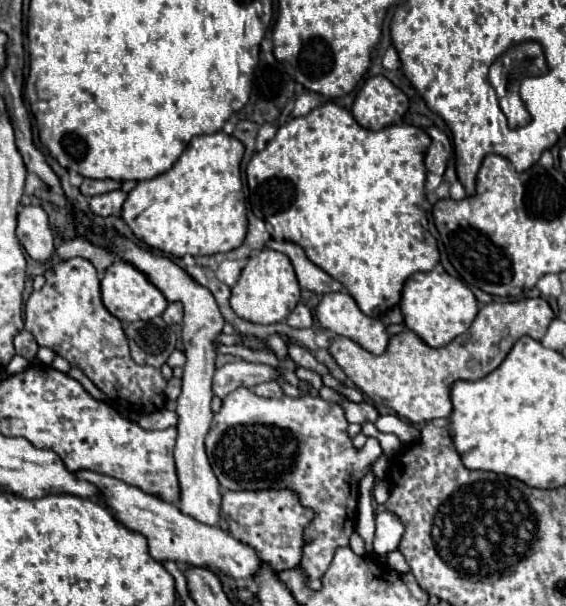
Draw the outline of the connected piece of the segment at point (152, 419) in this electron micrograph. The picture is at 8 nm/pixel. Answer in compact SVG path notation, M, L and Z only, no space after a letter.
M157 411L157 413L151 413L151 415L143 415L139 421L137 421L143 429L167 429L167 427L177 427L179 423L179 417L175 411Z

